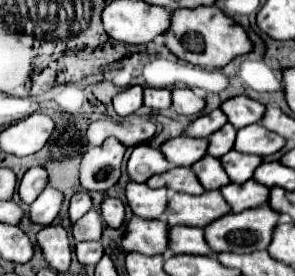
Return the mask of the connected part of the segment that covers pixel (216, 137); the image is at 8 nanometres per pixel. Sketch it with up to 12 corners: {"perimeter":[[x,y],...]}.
{"perimeter":[[232,124],[210,136],[208,154],[222,158],[234,148]]}

